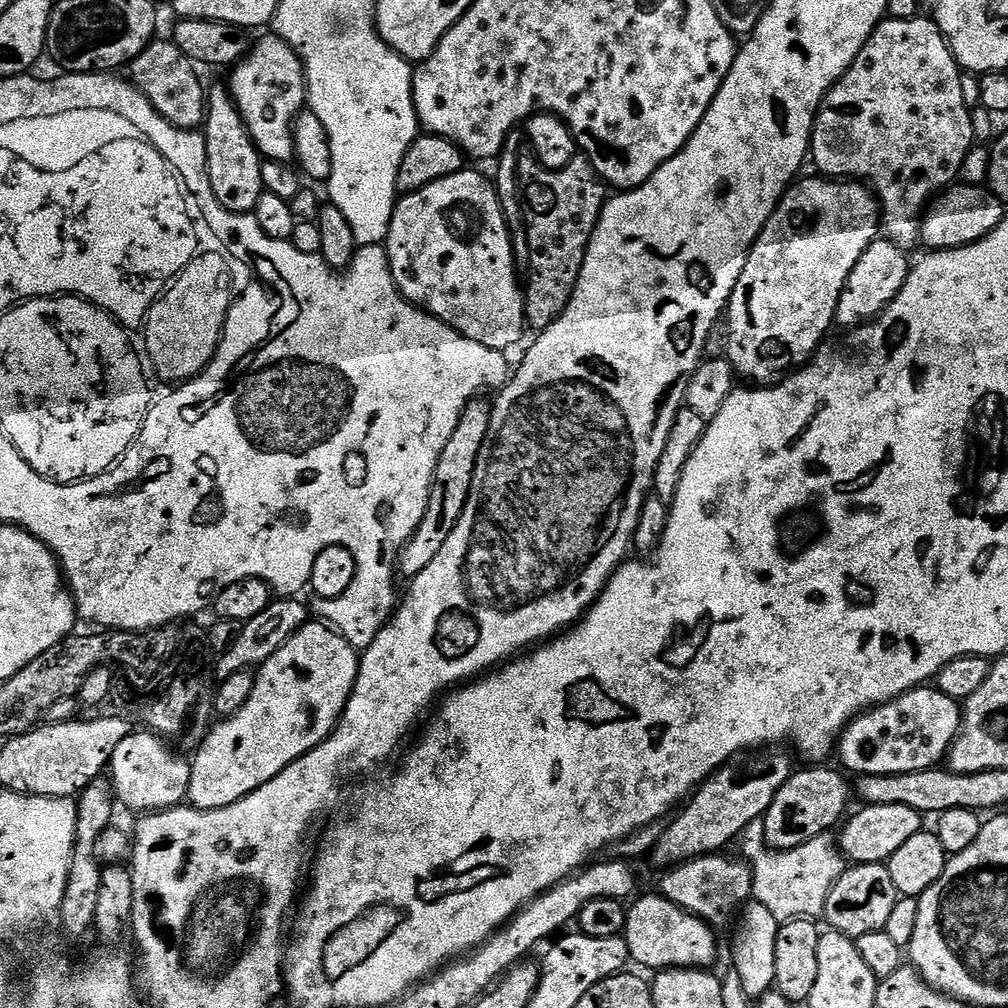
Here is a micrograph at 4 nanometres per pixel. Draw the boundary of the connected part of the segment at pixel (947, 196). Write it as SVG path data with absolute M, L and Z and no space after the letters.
M957 183L944 189L928 205L920 222L920 244L933 252L945 252L962 246L970 246L998 226L1006 214L1005 201L999 200L987 186Z

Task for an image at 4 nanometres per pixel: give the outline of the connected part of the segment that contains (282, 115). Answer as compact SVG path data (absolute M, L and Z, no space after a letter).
M264 34L260 41L249 47L248 55L231 69L232 77L226 81L226 87L232 93L232 100L238 106L242 118L246 122L246 130L255 142L264 160L291 161L295 157L294 138L292 128L296 124L296 117L305 111L308 99L308 83L304 77L304 64L300 61L296 49L275 34Z

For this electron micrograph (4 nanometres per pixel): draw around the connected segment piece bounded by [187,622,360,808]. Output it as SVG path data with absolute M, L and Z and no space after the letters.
M309 622L302 626L302 630L298 630L289 638L283 646L276 651L273 656L266 658L266 662L260 665L255 673L256 681L254 682L254 690L250 690L250 698L246 702L246 706L242 706L242 710L238 710L234 715L221 719L220 724L212 724L208 733L204 735L204 741L201 742L199 748L195 749L194 755L191 757L190 763L192 773L190 774L190 786L188 787L187 799L190 801L191 807L194 808L225 808L234 802L238 802L242 798L246 798L246 794L250 794L254 790L261 788L266 782L270 782L278 774L282 774L282 770L286 770L286 766L290 766L298 758L302 758L310 750L314 750L322 741L328 739L336 730L337 724L340 722L340 715L344 712L344 707L348 705L348 700L352 696L354 690L354 682L356 675L360 669L360 656L357 649L346 643L342 637L333 632L327 624L323 622Z

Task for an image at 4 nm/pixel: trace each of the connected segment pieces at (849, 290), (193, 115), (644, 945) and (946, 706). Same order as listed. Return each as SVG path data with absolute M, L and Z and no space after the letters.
M877 238L866 246L862 258L858 258L858 263L854 270L850 270L850 278L846 278L846 286L838 298L836 307L836 324L851 330L867 324L876 319L881 312L898 298L902 286L906 282L910 271L909 253L894 246L892 242L883 238Z
M164 38L153 39L146 50L142 50L142 54L138 54L138 58L134 58L130 65L130 82L137 90L150 101L156 113L164 120L168 120L175 128L183 128L185 130L196 130L203 125L206 119L206 84L200 81L197 65L189 60L186 54L182 54L182 50L178 50L178 46L173 44L171 39Z
M657 893L642 897L628 908L624 937L629 959L652 972L666 968L709 969L716 960L718 946L711 925Z
M935 686L912 688L898 698L861 712L855 720L851 720L847 728L840 733L838 756L840 752L841 762L850 771L860 776L893 776L894 774L925 772L937 767L947 757L949 750L952 749L952 741L960 733L961 723L962 708L957 701L942 694Z

